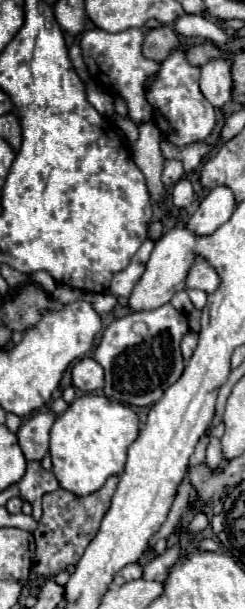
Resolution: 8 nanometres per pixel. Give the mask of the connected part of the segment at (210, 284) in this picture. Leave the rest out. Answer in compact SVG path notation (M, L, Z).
M196 256L194 264L190 266L188 276L186 276L186 288L198 288L198 290L204 290L210 294L218 288L218 282L220 282L220 278L218 278L216 270L202 256Z

